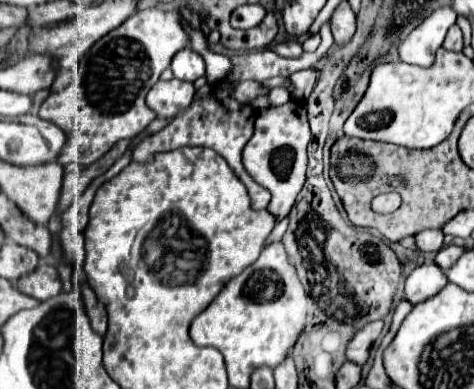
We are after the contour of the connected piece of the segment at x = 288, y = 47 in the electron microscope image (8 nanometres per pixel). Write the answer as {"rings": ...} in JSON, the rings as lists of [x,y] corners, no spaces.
{"rings":[[[289,40],[289,42],[281,42],[273,48],[275,52],[279,52],[279,56],[287,56],[287,58],[299,58],[303,54],[303,48],[297,40]]]}

